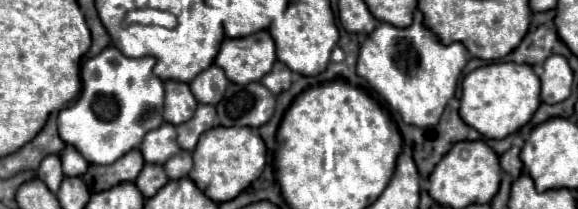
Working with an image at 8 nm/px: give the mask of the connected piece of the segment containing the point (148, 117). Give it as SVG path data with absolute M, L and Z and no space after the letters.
M107 46L101 54L95 58L89 58L83 66L81 78L83 78L83 90L77 98L75 106L69 106L59 112L59 136L65 144L75 144L79 152L83 152L83 158L89 164L113 164L117 158L127 154L131 148L139 148L143 142L143 136L159 124L163 124L163 82L153 74L153 66L157 64L155 58L127 58L123 56L115 46Z

